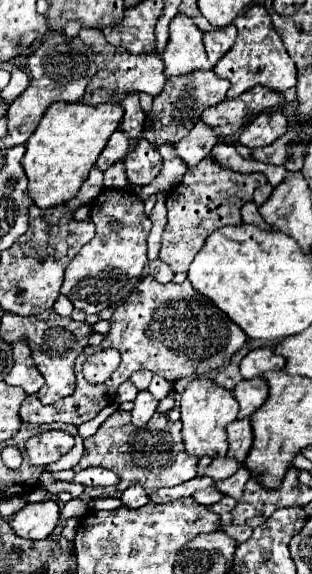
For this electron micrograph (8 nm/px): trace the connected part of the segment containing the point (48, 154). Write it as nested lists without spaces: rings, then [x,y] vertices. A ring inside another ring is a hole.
[[[54,102],[42,116],[38,128],[26,142],[26,154],[22,158],[24,172],[30,180],[30,196],[40,208],[52,208],[72,200],[90,168],[96,164],[112,132],[122,120],[120,104],[90,106],[84,102]]]

